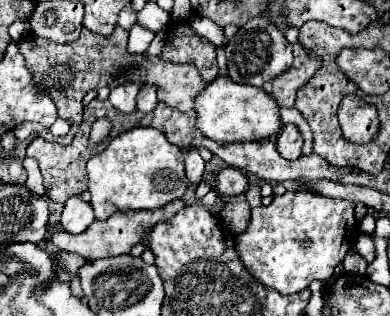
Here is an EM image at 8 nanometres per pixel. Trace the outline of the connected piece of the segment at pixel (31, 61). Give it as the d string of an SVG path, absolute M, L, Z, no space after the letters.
M120 25L114 27L114 33L110 37L98 35L88 31L86 27L80 33L78 41L56 45L46 39L40 39L36 35L28 35L20 39L18 51L22 53L26 61L26 69L32 75L32 81L38 85L40 93L48 93L54 105L58 107L60 119L70 119L72 127L68 135L64 137L46 137L50 141L58 141L62 145L70 143L74 133L78 131L80 125L80 107L82 107L82 97L88 91L108 87L114 89L118 85L124 85L128 81L138 83L138 85L156 85L158 97L164 103L170 103L170 107L178 111L192 111L192 99L206 83L202 81L198 69L194 65L174 65L162 57L148 57L144 53L132 55L128 53L128 31L122 29Z

